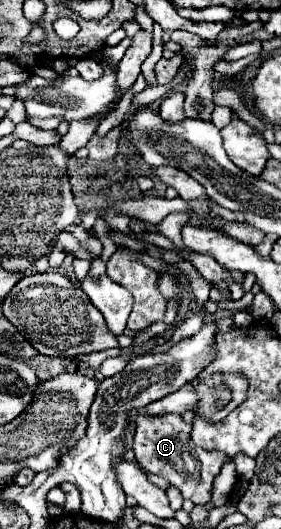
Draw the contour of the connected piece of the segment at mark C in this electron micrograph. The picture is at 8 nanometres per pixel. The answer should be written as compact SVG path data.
M162 414L162 416L138 416L136 418L136 434L134 434L134 454L138 464L152 474L166 478L172 486L176 486L184 498L194 504L208 504L210 490L218 470L226 464L226 454L218 454L218 450L202 450L190 440L192 426L180 422L178 414Z

